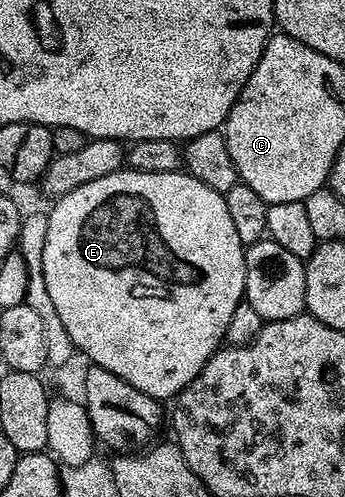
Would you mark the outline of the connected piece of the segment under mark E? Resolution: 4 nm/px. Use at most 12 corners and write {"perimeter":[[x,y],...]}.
{"perimeter":[[123,169],[59,195],[75,348],[159,401],[246,294],[225,194]]}

